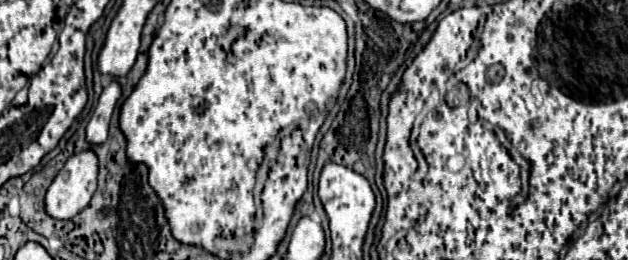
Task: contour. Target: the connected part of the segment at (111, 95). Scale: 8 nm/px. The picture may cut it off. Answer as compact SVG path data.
M112 81L108 87L104 87L104 91L98 99L98 105L96 105L96 109L90 117L90 123L86 127L86 139L92 145L98 145L98 143L106 141L110 119L112 119L112 113L116 109L116 103L118 103L120 95L122 95L122 85L118 81Z

